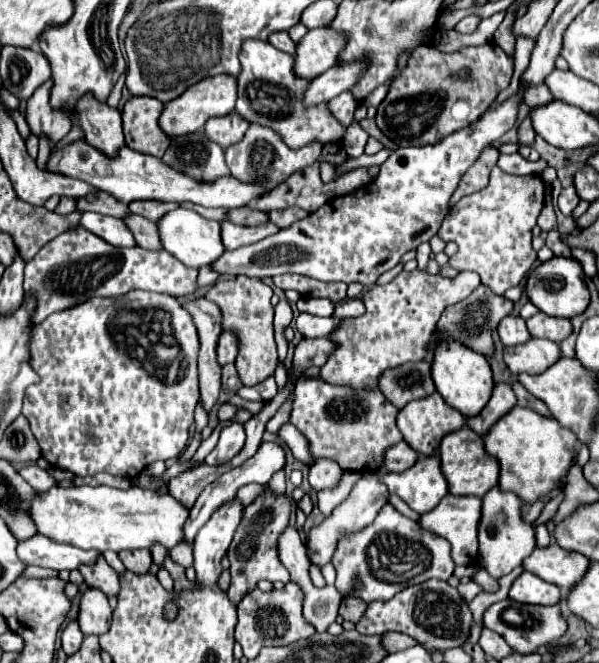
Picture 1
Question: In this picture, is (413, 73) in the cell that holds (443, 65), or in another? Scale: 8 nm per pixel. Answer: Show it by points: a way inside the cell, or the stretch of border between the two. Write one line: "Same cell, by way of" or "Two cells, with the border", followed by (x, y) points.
Same cell, by way of (432, 75)

